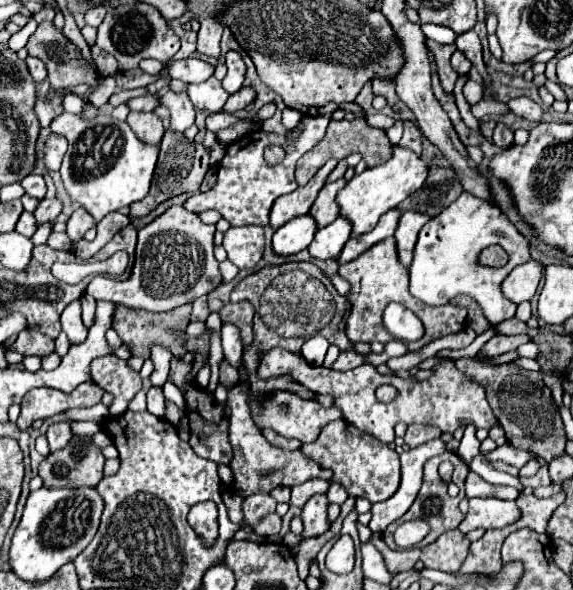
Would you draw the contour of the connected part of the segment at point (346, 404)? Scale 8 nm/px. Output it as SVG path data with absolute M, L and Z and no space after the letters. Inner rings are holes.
M273 348L265 354L265 358L259 364L259 376L279 376L279 374L291 374L293 380L301 382L315 394L329 394L333 396L333 406L339 408L344 419L357 419L357 427L383 444L391 444L395 438L395 424L427 424L437 426L441 432L455 432L461 424L461 428L467 428L473 424L475 428L491 430L497 426L497 420L485 400L483 386L467 380L453 362L443 362L435 368L435 374L429 380L413 382L399 376L383 376L377 372L375 366L357 366L347 372L339 370L327 370L323 366L309 366L303 358L297 354L291 354L283 348ZM381 384L393 384L399 390L399 396L391 404L383 404L375 398L375 390Z

